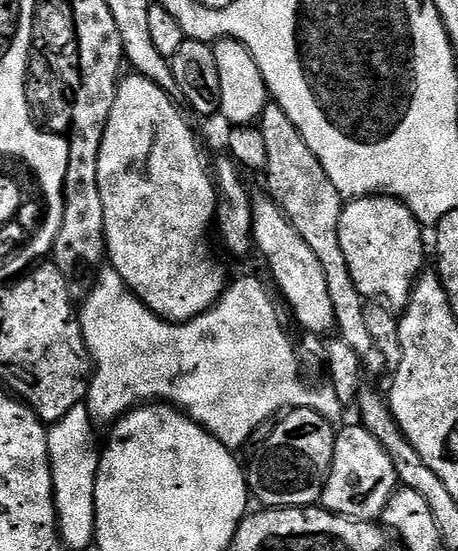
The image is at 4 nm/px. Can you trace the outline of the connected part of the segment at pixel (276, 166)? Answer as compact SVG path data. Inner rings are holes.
M269 101L259 117L258 126L262 138L266 141L266 159L268 165L267 194L271 195L282 213L298 229L302 241L310 245L310 250L322 261L322 269L326 273L326 282L330 288L330 301L334 301L334 317L336 331L354 353L358 353L360 366L365 372L380 375L389 370L386 357L374 345L374 337L366 330L366 300L358 293L354 285L354 277L350 275L350 265L346 265L346 253L342 253L342 241L338 241L338 221L340 215L336 211L336 203L342 198L338 189L334 189L334 181L326 177L326 169L322 169L322 161L314 157L314 149L306 145L302 133L286 117L286 109L282 109L274 101Z

